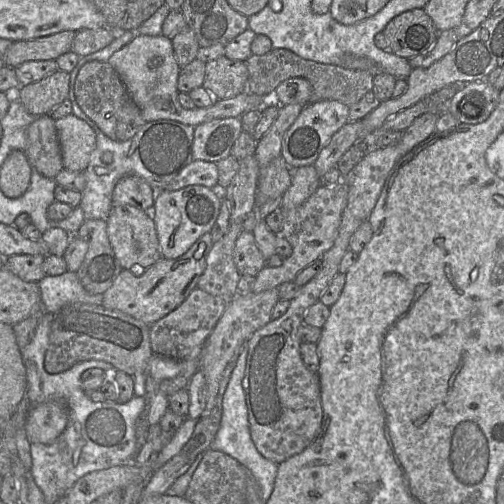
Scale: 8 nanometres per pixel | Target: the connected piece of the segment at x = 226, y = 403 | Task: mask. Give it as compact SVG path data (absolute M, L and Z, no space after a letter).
M245 343L225 389L222 399L222 416L220 427L209 448L215 451L223 452L244 465L258 482L261 489L262 498L264 501L267 501L274 489L278 464L262 456L256 449L255 444L251 439L246 397L242 386L247 355L248 347Z

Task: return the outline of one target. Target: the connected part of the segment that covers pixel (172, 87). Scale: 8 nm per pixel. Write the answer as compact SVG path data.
M137 35L131 42L115 52L107 61L122 79L129 95L138 106L146 122L174 120L196 127L199 124L230 117L241 117L244 113L262 109L271 101L254 93L241 93L235 97L216 100L208 108L185 109L178 101L177 80L180 68L173 50L171 39L164 35Z

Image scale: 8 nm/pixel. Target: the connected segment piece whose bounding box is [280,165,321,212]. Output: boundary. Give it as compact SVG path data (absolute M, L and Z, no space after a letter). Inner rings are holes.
M314 165L292 169L291 185L282 197L281 210L292 210L303 204L321 186Z

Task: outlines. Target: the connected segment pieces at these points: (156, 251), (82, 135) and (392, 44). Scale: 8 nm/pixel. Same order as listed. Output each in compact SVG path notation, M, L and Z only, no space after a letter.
M114 204L107 217L107 234L121 267L136 275L162 258L155 223L150 212L127 204Z
M73 114L55 120L64 169L82 172L88 167L96 147L96 134L83 120Z
M413 9L392 19L383 33L389 42L389 51L410 59L428 52L439 32L424 9Z

